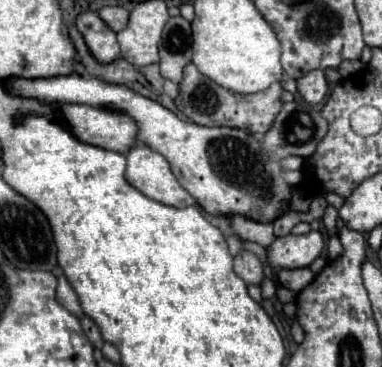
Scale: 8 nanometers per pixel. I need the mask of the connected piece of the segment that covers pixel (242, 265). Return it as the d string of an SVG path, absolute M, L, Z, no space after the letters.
M240 250L238 256L234 256L234 272L246 282L246 284L260 284L264 278L264 270L260 260L246 250Z

